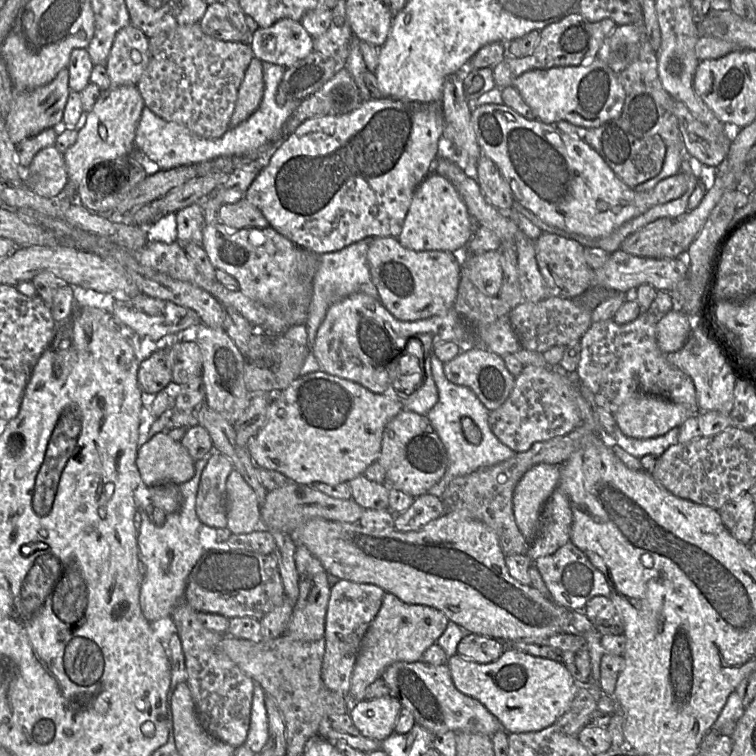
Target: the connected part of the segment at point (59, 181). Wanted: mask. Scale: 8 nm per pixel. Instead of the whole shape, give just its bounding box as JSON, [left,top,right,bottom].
[24,145,68,197]

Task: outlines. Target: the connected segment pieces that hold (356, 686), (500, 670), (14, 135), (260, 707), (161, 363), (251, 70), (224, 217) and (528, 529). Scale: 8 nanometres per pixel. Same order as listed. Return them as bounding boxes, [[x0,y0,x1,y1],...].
[[348,592,449,701],[448,647,577,733],[5,68,70,145],[245,683,268,755],[137,344,173,395],[229,58,264,128],[219,198,269,229],[512,463,560,544]]

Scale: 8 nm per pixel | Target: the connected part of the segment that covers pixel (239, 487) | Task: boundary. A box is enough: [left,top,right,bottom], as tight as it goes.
[226,469,262,534]

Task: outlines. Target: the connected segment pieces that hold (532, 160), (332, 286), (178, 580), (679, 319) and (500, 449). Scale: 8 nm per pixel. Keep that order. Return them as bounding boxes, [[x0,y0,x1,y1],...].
[[471,104,705,239],[305,237,380,347],[138,448,216,623],[656,310,694,354],[426,354,515,498]]

